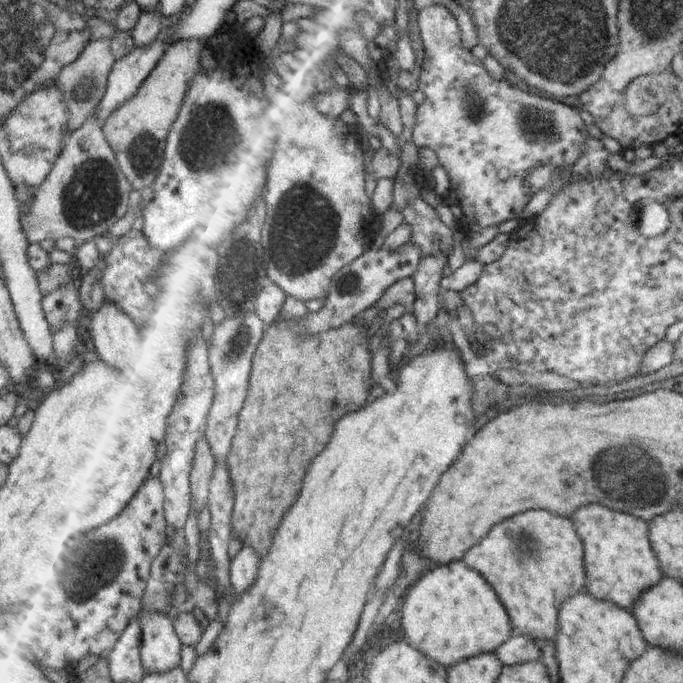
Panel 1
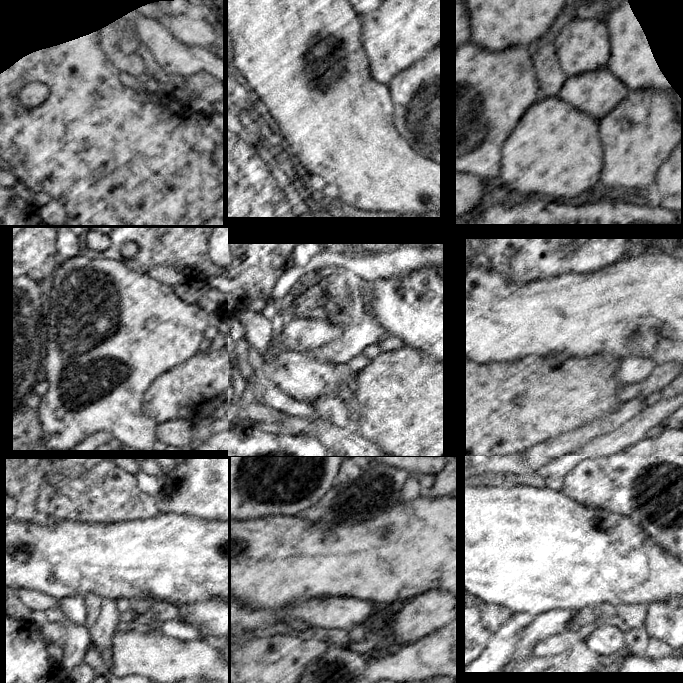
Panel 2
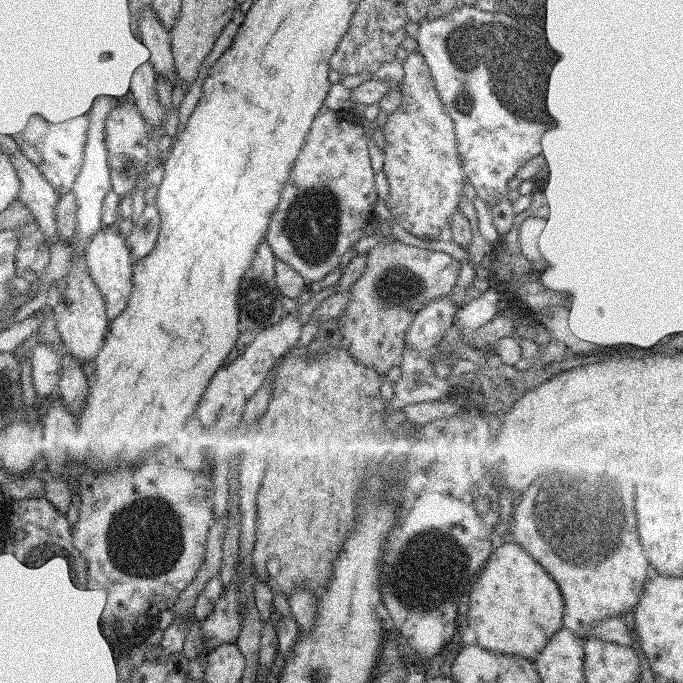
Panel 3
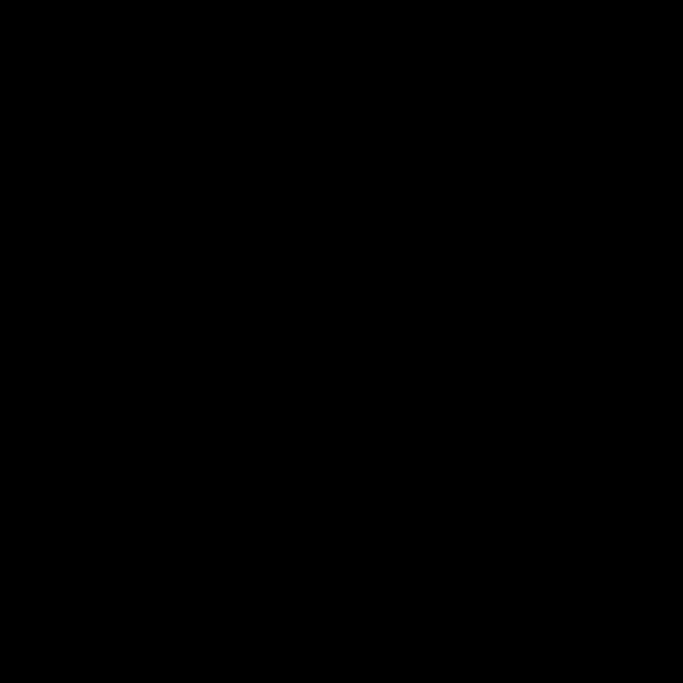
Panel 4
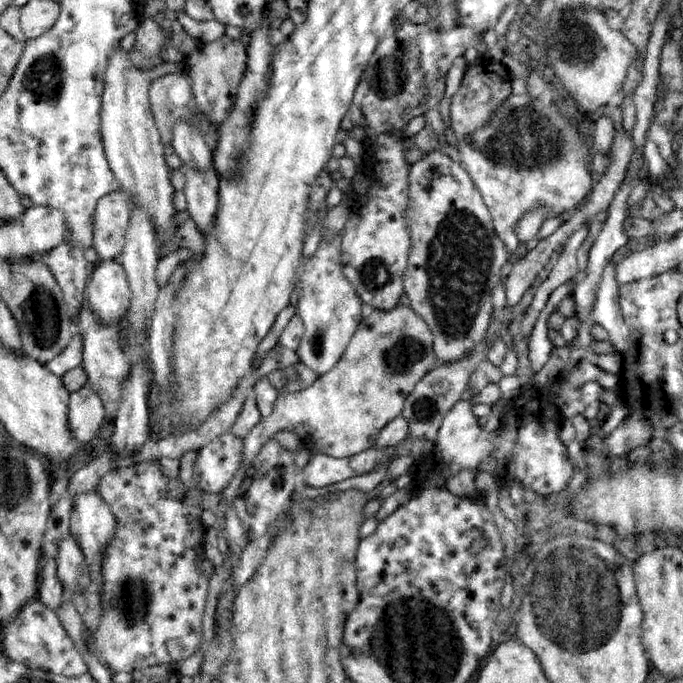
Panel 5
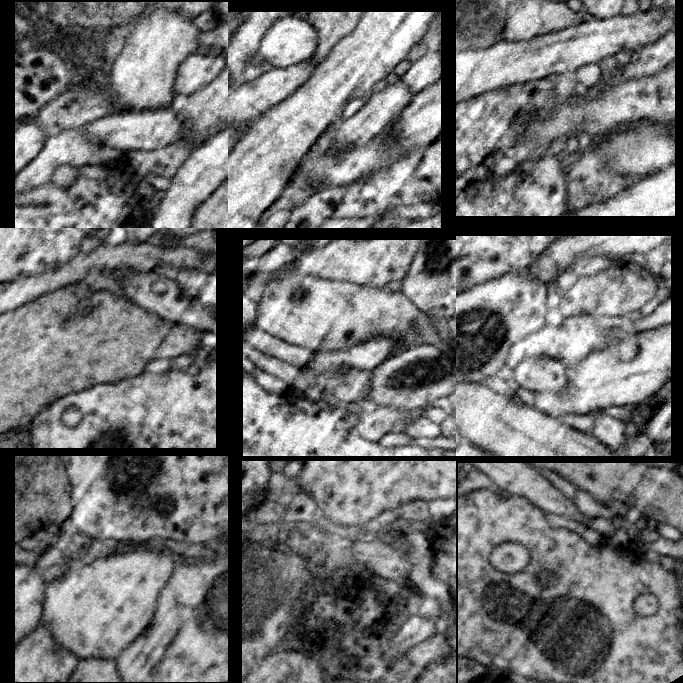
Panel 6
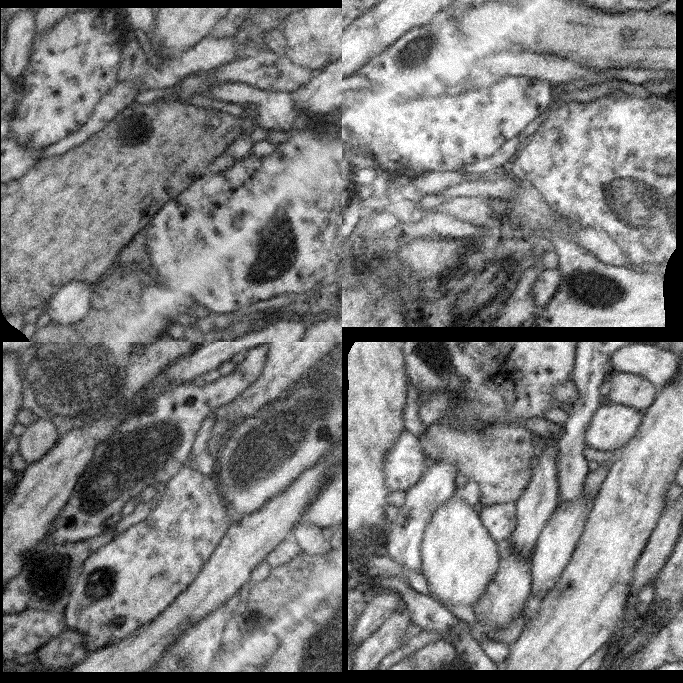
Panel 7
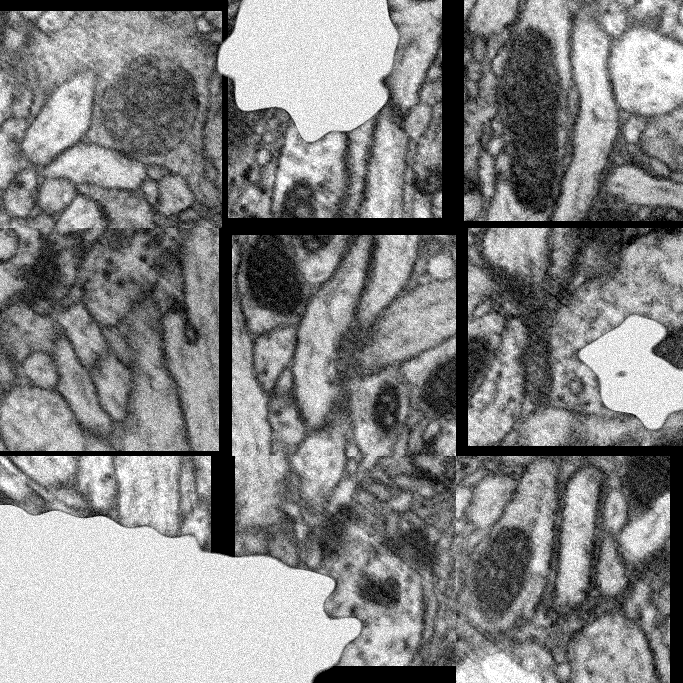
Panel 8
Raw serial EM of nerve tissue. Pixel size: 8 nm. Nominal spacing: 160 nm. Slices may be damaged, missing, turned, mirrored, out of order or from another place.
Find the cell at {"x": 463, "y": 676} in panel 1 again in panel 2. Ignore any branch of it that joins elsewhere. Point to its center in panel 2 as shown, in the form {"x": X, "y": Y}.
{"x": 597, "y": 94}

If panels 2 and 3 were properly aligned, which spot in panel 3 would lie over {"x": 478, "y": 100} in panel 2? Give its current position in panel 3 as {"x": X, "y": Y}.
{"x": 584, "y": 539}

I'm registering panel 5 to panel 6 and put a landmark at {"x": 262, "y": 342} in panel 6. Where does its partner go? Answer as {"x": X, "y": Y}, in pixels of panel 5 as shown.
{"x": 352, "y": 467}

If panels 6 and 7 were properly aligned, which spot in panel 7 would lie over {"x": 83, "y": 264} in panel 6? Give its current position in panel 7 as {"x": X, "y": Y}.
{"x": 134, "y": 69}

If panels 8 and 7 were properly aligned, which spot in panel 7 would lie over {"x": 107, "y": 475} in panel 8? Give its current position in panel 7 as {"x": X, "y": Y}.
{"x": 493, "y": 658}

